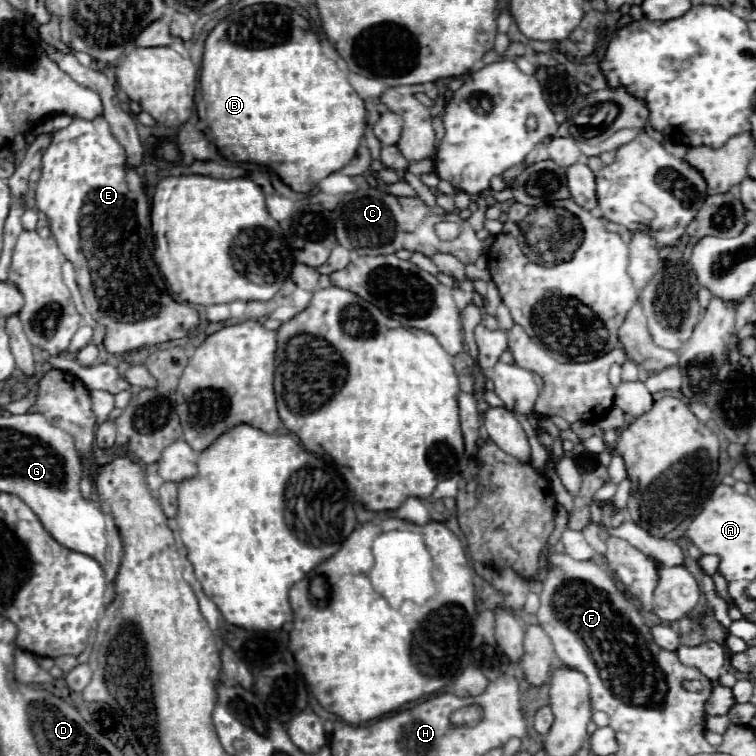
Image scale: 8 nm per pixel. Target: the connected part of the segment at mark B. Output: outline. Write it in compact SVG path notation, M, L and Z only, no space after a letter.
M250 5L242 11L236 11L222 19L206 37L204 43L204 59L202 59L202 71L200 71L200 89L202 97L206 101L206 113L208 113L208 127L210 127L210 141L218 147L220 155L232 163L256 163L266 167L268 171L278 173L278 177L292 187L294 191L308 193L312 191L324 177L328 177L334 171L340 171L344 165L352 161L356 155L356 149L360 145L360 139L366 131L366 107L362 97L354 91L354 87L348 81L348 73L340 71L332 59L328 59L322 53L318 37L310 31L308 21L298 15L296 11L280 5Z

